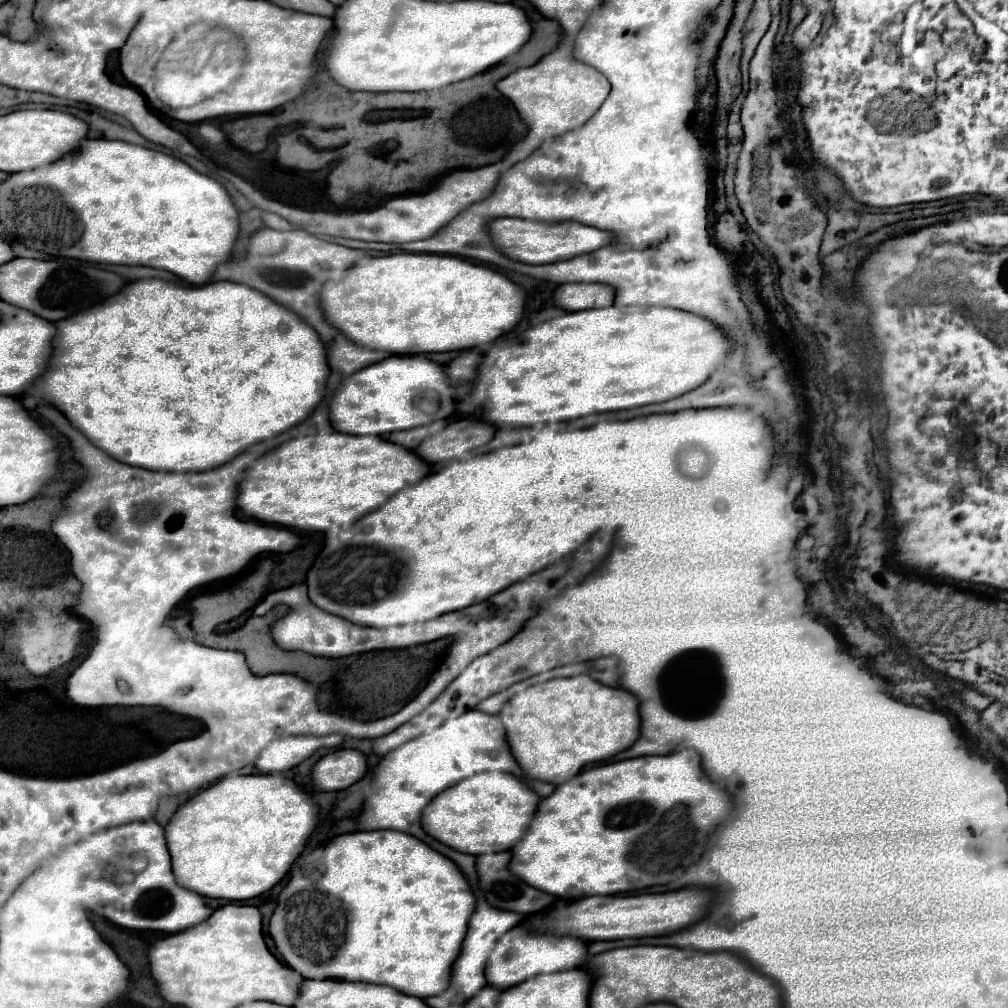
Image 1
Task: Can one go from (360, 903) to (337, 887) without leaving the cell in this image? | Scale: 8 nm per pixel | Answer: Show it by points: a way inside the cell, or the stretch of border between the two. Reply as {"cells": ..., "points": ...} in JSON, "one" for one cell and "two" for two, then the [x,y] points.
{"cells":"one","points":[[350,877]]}

